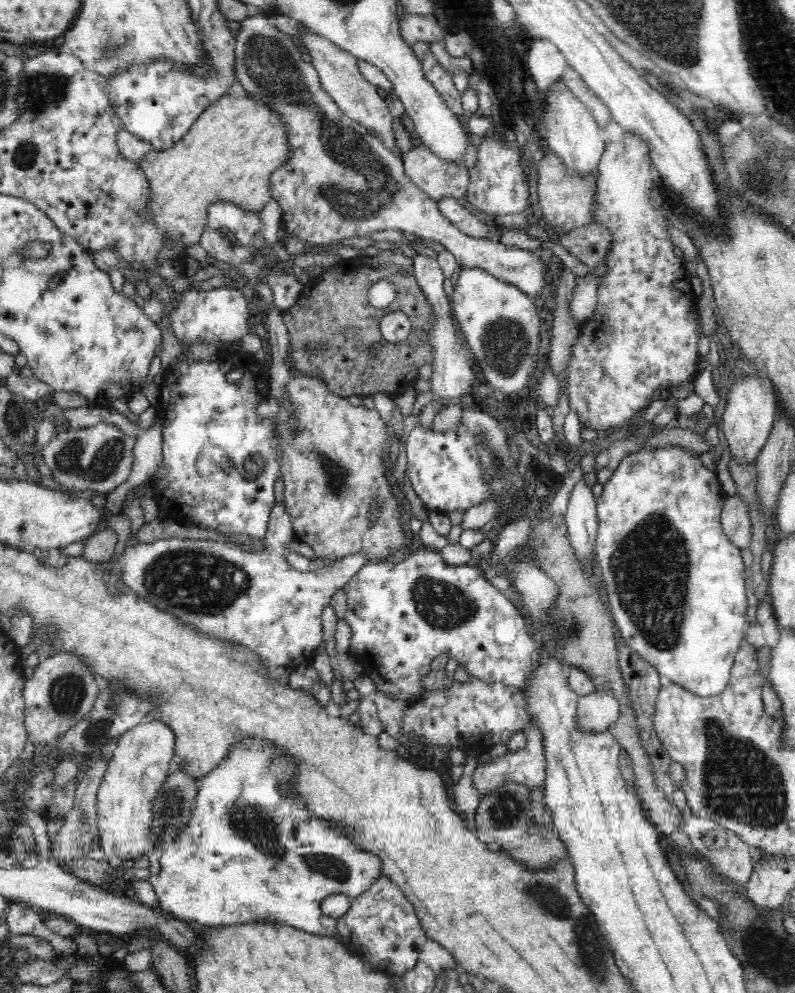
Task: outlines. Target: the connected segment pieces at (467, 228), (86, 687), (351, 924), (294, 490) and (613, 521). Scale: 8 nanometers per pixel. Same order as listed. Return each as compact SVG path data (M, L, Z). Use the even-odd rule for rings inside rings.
M448 196L440 198L438 200L438 207L440 207L442 215L452 221L453 226L464 234L472 238L500 242L502 234L498 230L495 230L495 227L488 226L486 222L482 222L478 216L472 214L471 210L462 206L456 198Z
M74 649L58 651L40 660L35 667L34 678L26 680L24 713L26 713L28 741L37 748L51 746L61 734L68 732L92 710L101 682L98 676L94 675L92 667L84 660L86 657L78 655Z
M382 875L368 893L351 901L348 912L337 919L336 936L350 954L358 956L371 968L399 977L416 966L420 950L429 939L412 901L386 875Z
M303 374L296 378L291 378L285 386L285 395L288 396L290 404L294 406L295 420L297 420L299 424L297 428L298 433L295 434L294 430L288 423L288 413L284 411L284 408L281 408L280 413L275 418L273 417L269 420L270 423L274 423L275 420L275 426L277 426L276 435L280 438L282 451L284 451L284 456L282 456L282 476L284 481L283 495L285 499L282 502L285 506L285 510L288 511L289 519L292 521L297 540L300 540L300 542L306 542L306 544L314 550L314 553L319 556L319 560L322 561L323 565L328 562L331 563L333 560L339 559L347 554L360 551L368 553L370 562L384 562L384 560L388 559L388 556L398 551L398 548L408 546L410 535L405 531L400 522L400 503L390 489L383 465L382 452L386 445L386 439L388 439L389 436L387 434L384 421L381 420L380 414L376 409L366 409L364 406L352 406L352 404L346 400L344 395L330 391L330 388L326 385L326 381L319 375ZM374 506L377 508L377 515L372 523L372 515L370 515L370 512L372 512L372 508L374 508Z
M676 444L656 449L642 447L635 453L624 456L610 480L603 485L602 494L597 498L597 535L593 552L605 600L608 603L611 617L618 628L620 641L628 643L644 660L658 669L661 685L676 681L676 683L690 689L697 695L714 698L726 688L737 648L740 646L740 641L745 637L748 610L746 577L748 573L746 573L744 560L742 560L742 548L732 542L728 535L724 534L724 527L722 527L721 514L727 495L722 490L722 484L720 484L717 473L708 470L700 456L692 450L676 446Z

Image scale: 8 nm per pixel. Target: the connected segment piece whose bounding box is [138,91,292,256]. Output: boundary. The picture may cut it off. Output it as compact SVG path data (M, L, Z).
M248 91L244 96L236 96L236 94L226 94L221 96L214 104L211 104L204 112L198 116L196 123L190 128L190 132L186 136L183 136L180 142L176 142L173 148L170 150L164 150L164 152L156 152L152 150L144 161L140 164L142 172L146 175L146 178L150 181L150 187L152 187L152 194L150 194L150 206L148 211L152 213L152 219L156 221L156 225L164 231L164 244L166 242L177 242L182 247L182 256L185 254L187 247L198 244L201 235L206 228L205 224L205 210L212 201L220 199L232 201L232 203L238 203L242 207L248 207L248 209L254 209L254 211L260 212L268 201L272 200L272 174L282 168L288 160L290 160L290 154L292 154L292 147L290 147L290 129L288 129L288 123L282 119L282 115L278 115L276 111L269 107L268 101L262 101L262 99L256 99L248 95Z

